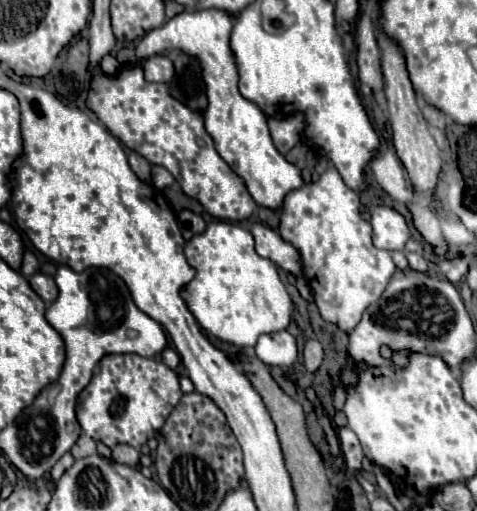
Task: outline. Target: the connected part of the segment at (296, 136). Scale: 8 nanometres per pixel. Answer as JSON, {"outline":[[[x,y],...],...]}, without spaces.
{"outline":[[[293,114],[287,118],[271,118],[269,120],[269,130],[271,130],[271,138],[277,146],[277,150],[281,154],[287,154],[291,148],[297,146],[297,142],[301,140],[303,134],[303,118],[301,114]]]}

